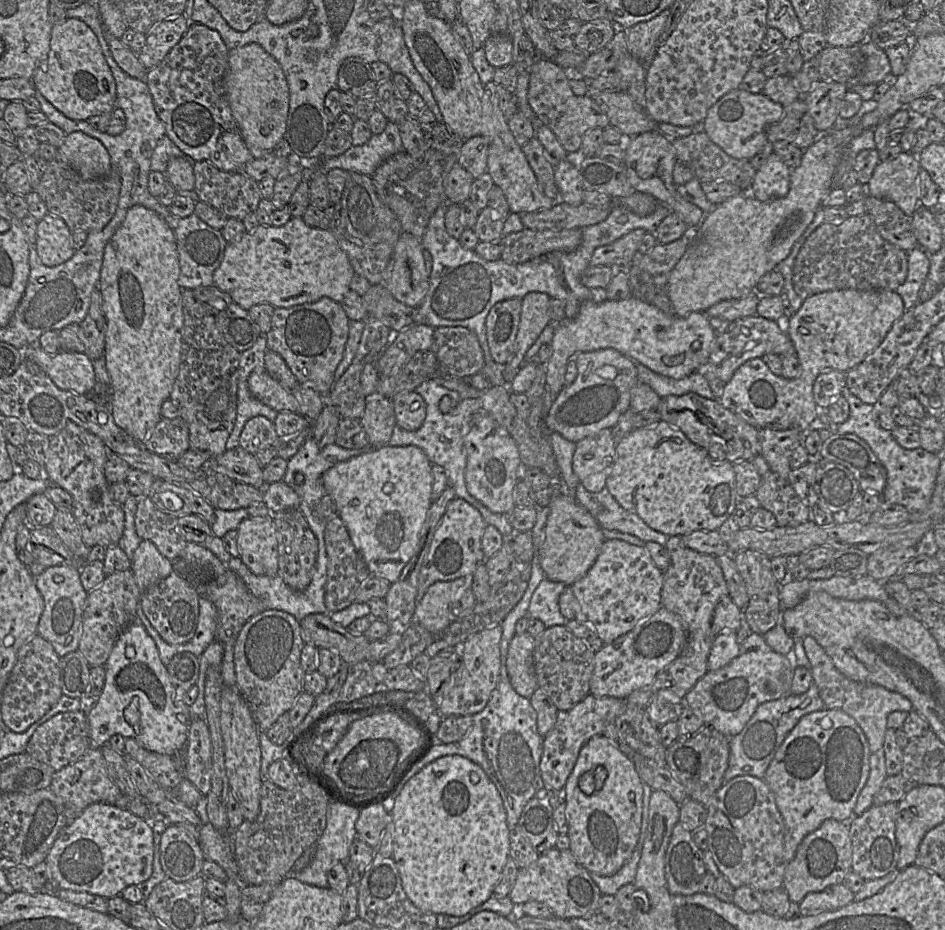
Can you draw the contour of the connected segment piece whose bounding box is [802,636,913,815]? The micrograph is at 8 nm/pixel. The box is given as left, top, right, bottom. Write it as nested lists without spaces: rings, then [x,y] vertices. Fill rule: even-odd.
[[[811,637],[802,639],[805,654],[811,664],[813,682],[817,685],[821,699],[828,709],[839,709],[851,716],[862,729],[868,741],[870,751],[870,772],[867,782],[861,790],[855,808],[854,815],[861,815],[872,805],[874,797],[888,776],[885,766],[884,737],[887,727],[887,717],[894,711],[909,712],[913,710],[911,702],[903,695],[890,691],[883,686],[860,683],[843,675],[834,665],[830,656],[822,646]]]

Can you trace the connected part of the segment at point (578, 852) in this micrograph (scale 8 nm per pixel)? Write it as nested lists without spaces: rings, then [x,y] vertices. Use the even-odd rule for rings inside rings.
[[[604,735],[594,736],[582,747],[562,791],[562,801],[566,805],[569,850],[588,872],[601,876],[614,875],[632,855],[641,834],[642,783],[633,762]],[[597,766],[607,771],[603,787],[585,795],[579,789],[579,777]]]

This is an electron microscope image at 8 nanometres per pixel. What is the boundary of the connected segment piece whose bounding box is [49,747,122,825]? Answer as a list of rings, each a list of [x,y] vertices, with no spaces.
[[[91,747],[79,760],[55,771],[49,789],[64,801],[67,825],[78,818],[89,805],[93,803],[113,804],[122,795],[108,775],[101,750]]]

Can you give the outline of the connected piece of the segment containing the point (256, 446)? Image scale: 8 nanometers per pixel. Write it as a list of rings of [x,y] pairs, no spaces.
[[[264,416],[249,419],[241,432],[239,445],[253,455],[276,444],[274,423]]]

